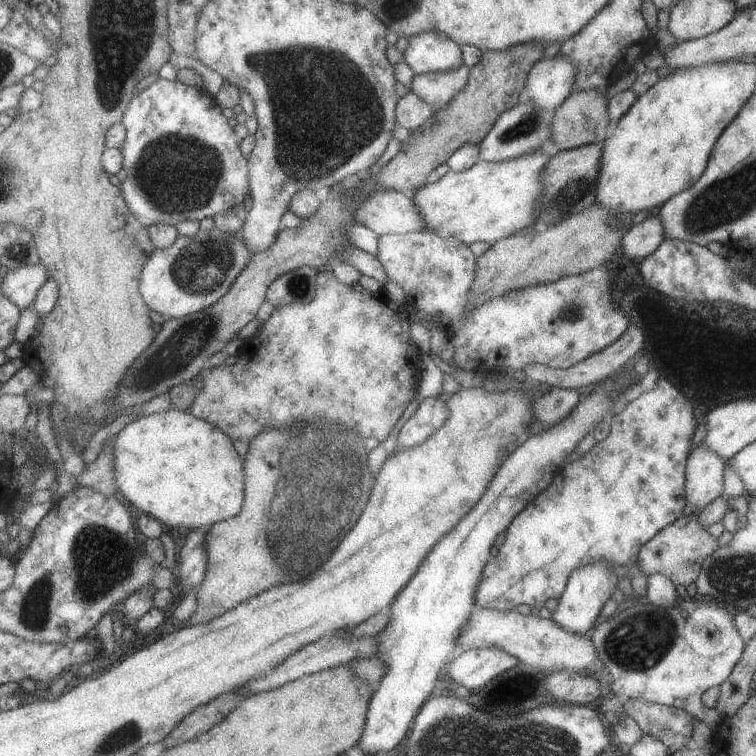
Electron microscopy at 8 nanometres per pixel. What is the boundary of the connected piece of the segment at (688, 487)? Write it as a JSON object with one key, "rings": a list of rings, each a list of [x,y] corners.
{"rings":[[[702,446],[693,448],[684,467],[683,499],[692,510],[703,509],[722,494],[724,461]]]}

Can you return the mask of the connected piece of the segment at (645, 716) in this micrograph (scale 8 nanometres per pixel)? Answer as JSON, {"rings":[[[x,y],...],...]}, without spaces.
{"rings":[[[626,698],[622,710],[644,734],[661,742],[670,753],[691,744],[693,716],[683,710]]]}

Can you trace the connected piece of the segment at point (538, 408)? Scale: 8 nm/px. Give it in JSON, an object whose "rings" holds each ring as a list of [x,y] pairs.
{"rings":[[[569,389],[566,392],[555,392],[548,399],[537,397],[533,400],[534,416],[544,424],[545,427],[553,427],[566,419],[580,404],[580,394],[575,389]]]}

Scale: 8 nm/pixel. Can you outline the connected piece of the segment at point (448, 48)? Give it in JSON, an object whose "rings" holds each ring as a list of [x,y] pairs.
{"rings":[[[425,31],[421,34],[404,37],[408,40],[407,50],[404,53],[405,62],[414,69],[416,75],[459,69],[465,64],[464,52],[460,44],[443,32]]]}

